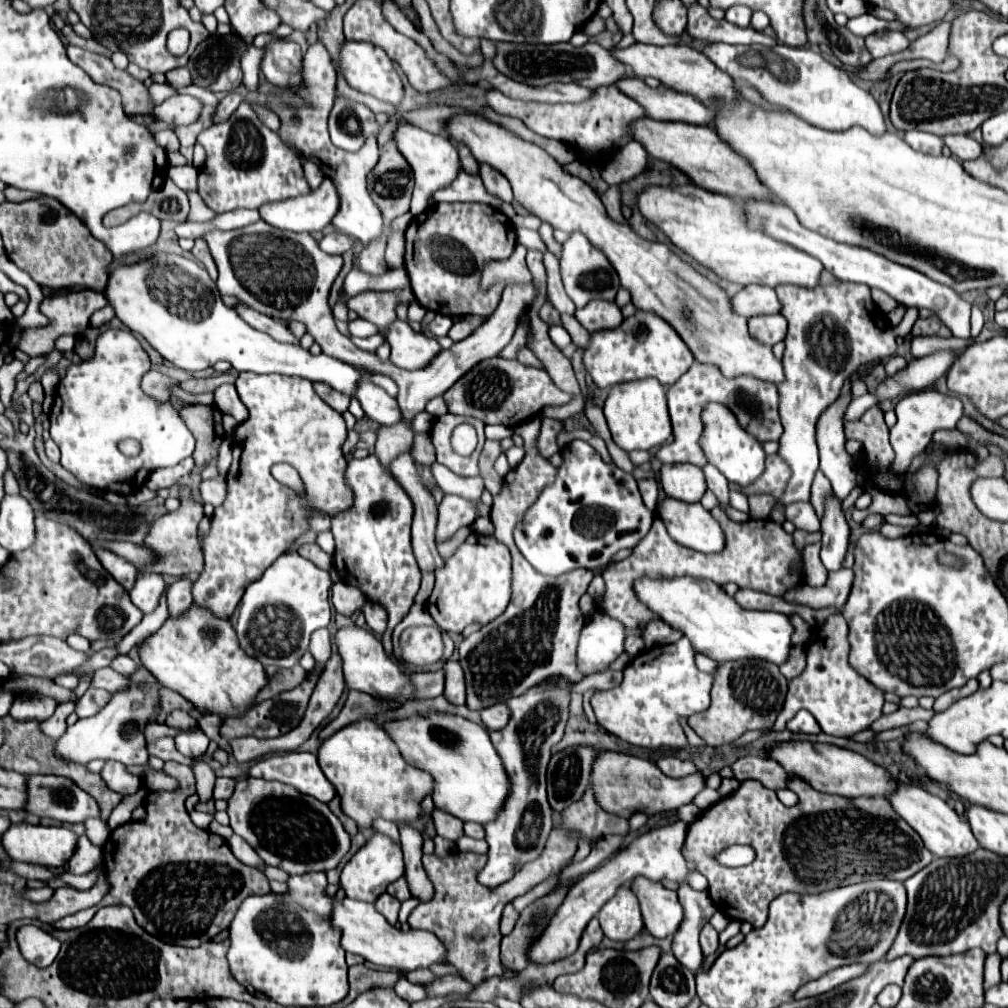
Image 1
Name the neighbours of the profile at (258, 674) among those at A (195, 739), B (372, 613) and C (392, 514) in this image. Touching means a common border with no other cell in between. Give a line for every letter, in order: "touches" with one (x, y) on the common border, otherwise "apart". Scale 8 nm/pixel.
A: apart
B: apart
C: apart

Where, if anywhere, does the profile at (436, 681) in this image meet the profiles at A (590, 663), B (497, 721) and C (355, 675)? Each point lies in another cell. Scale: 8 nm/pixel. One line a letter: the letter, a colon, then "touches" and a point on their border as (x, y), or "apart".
A: apart
B: apart
C: touches (409, 683)

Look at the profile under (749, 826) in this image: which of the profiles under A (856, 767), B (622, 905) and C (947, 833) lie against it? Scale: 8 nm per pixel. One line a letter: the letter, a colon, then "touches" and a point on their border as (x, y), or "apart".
A: touches (834, 793)
B: apart
C: touches (910, 826)

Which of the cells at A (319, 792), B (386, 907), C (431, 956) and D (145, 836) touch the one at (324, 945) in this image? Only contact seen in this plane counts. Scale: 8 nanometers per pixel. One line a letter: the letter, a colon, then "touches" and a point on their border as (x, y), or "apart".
A: apart
B: apart
C: touches (339, 932)
D: touches (242, 902)

